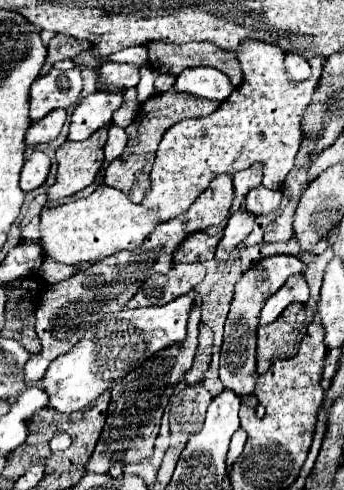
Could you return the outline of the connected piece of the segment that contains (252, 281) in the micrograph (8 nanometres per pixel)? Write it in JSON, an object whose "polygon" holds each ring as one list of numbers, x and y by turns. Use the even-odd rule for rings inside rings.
{"polygon":[[269,256,263,258,261,262,253,264,237,282,235,286,235,296,231,302,231,310,225,322,225,338,221,346,221,362,219,362,219,378,225,388,233,390,237,396,243,394,253,394,255,384,257,384,257,372,255,372,255,340,257,340,257,320,263,304,267,302,269,296,273,296,289,276,301,274,305,270,305,264,297,260,295,256]]}

